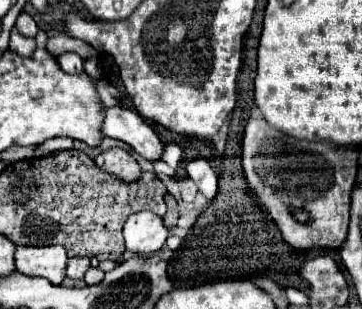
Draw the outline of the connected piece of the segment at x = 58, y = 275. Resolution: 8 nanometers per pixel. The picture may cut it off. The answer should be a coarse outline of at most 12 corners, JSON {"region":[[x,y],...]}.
{"region":[[18,246],[16,270],[58,286],[64,246]]}

